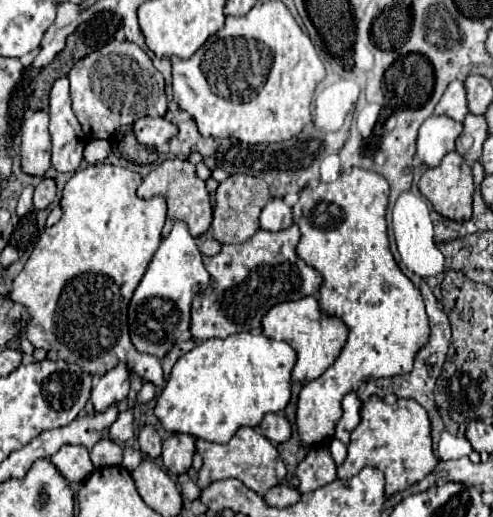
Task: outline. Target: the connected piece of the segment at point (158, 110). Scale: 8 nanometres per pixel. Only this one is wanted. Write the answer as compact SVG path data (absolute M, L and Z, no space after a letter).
M117 43L89 53L69 71L73 111L89 139L107 139L117 127L133 125L141 117L161 117L167 111L163 75L135 43Z

